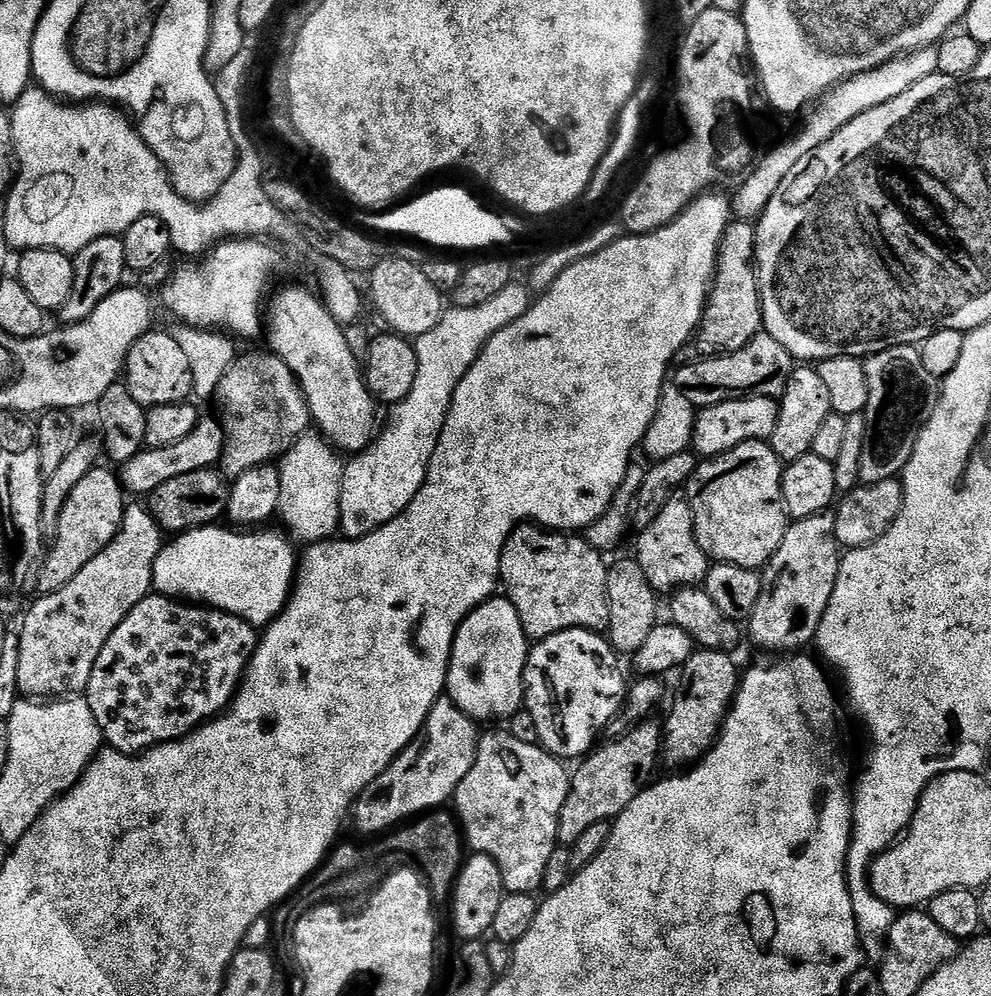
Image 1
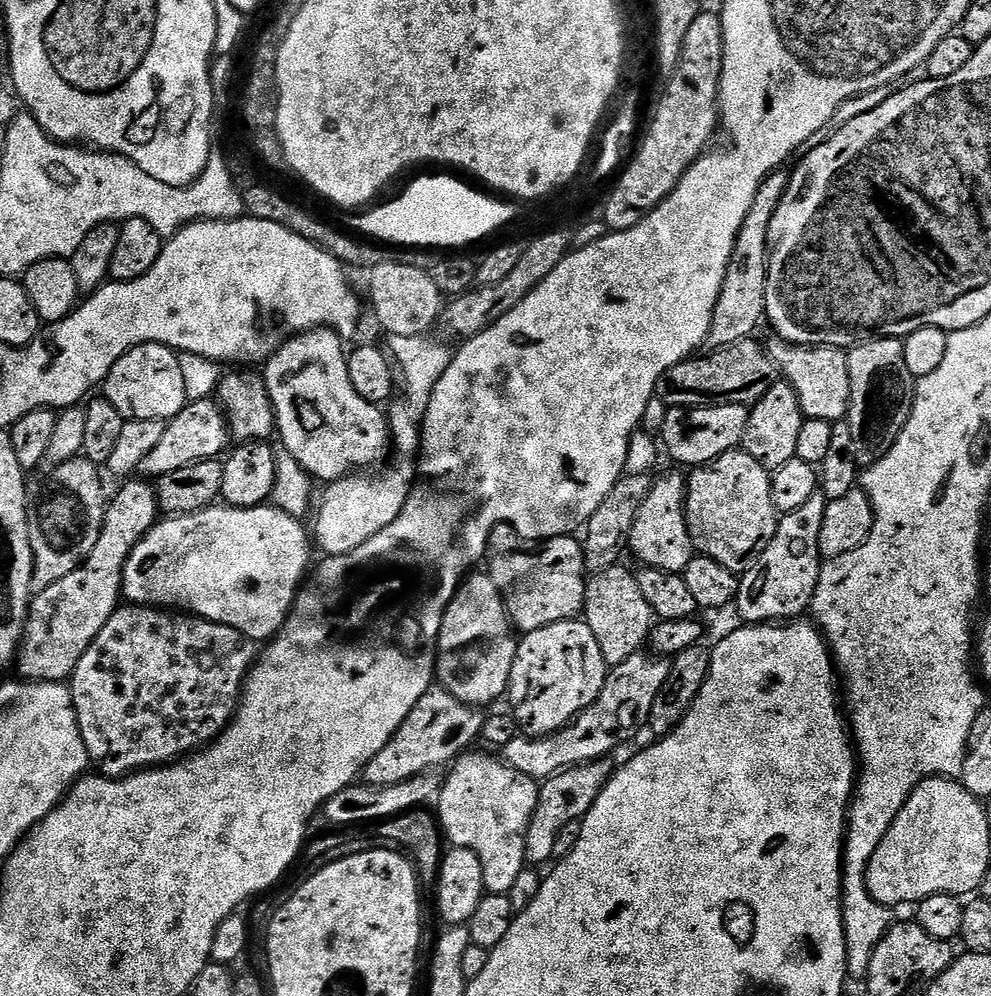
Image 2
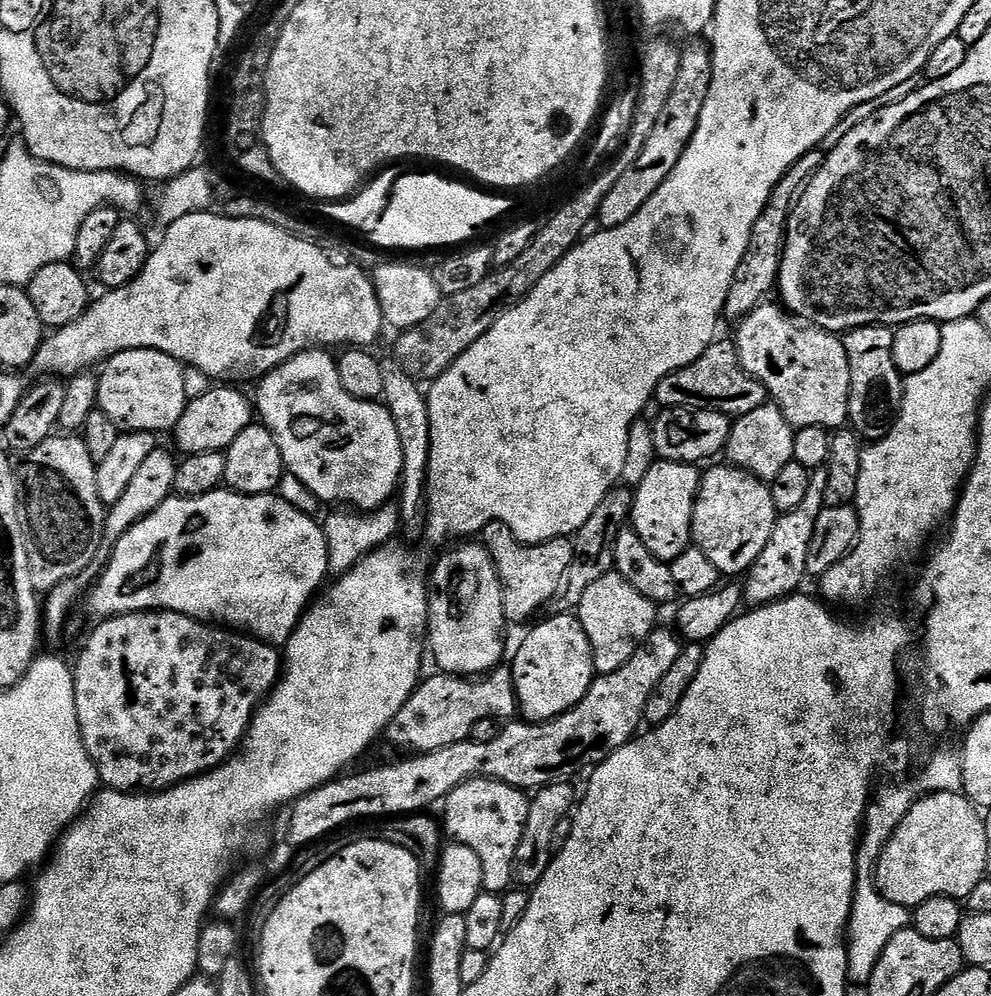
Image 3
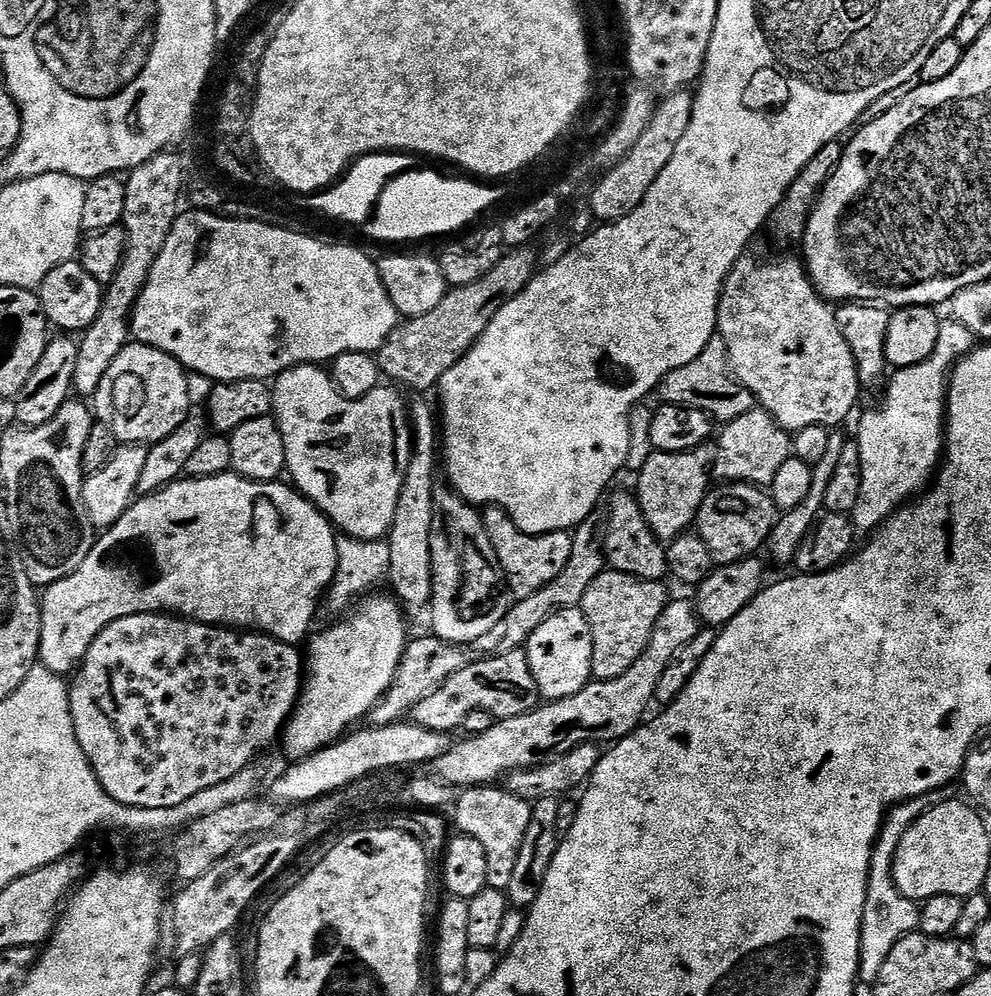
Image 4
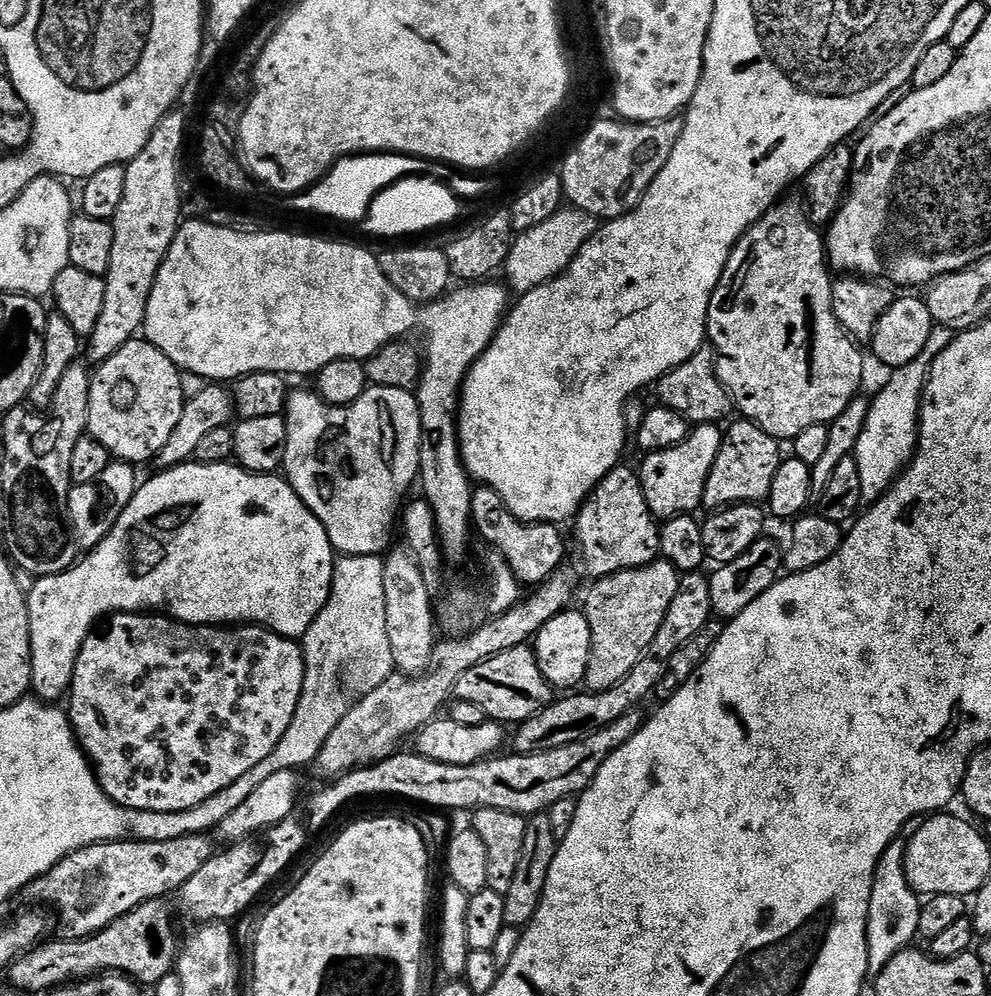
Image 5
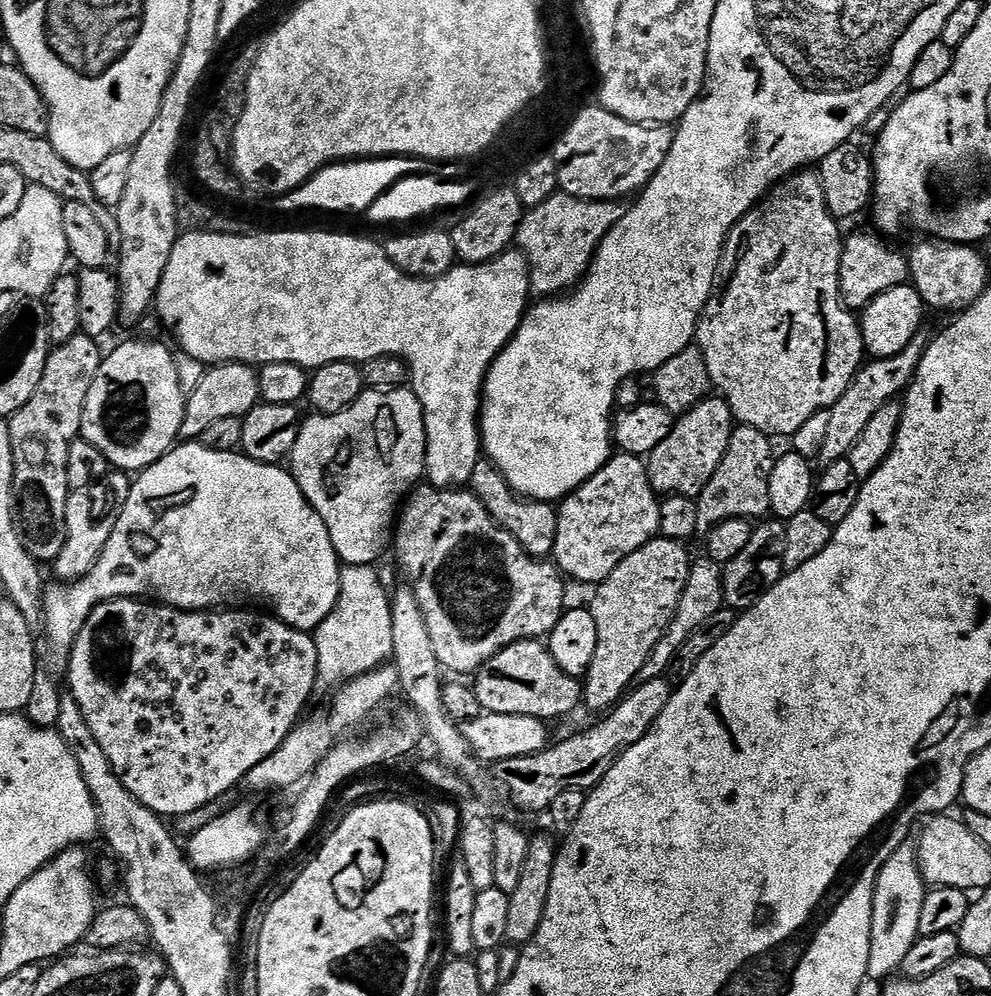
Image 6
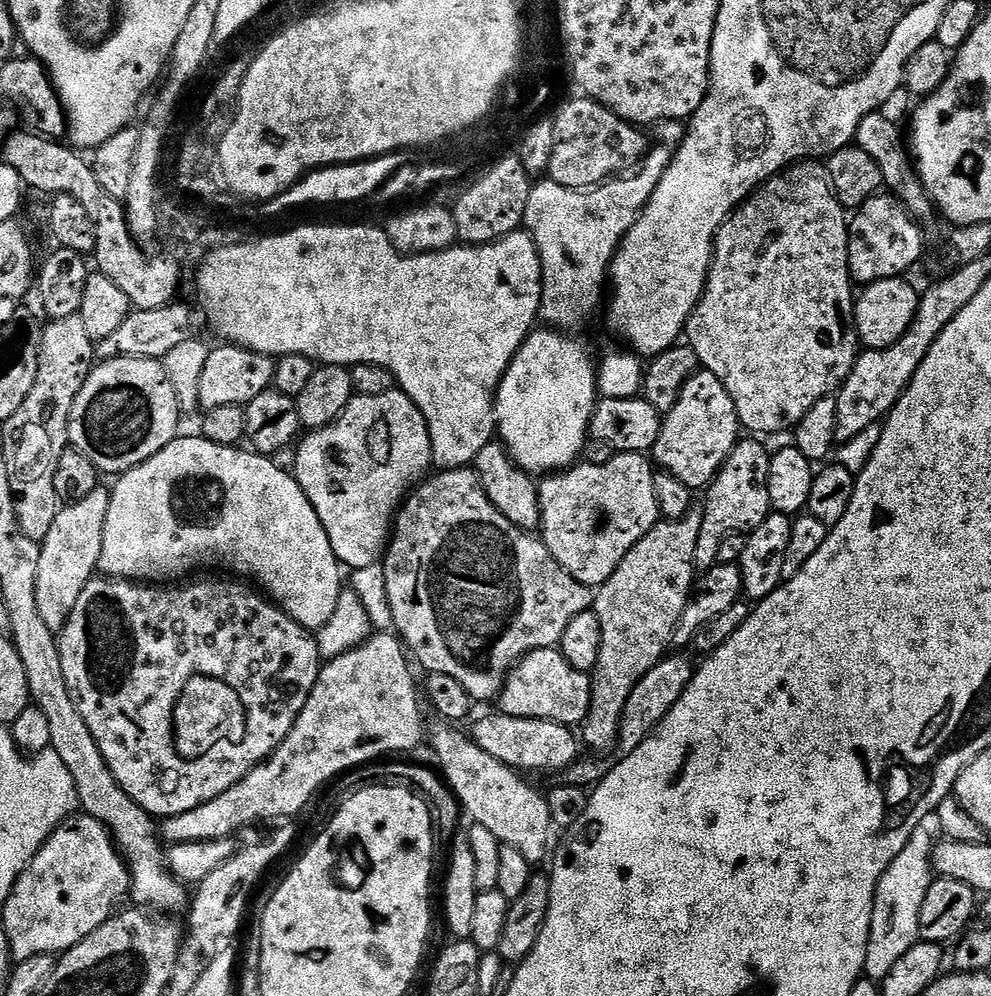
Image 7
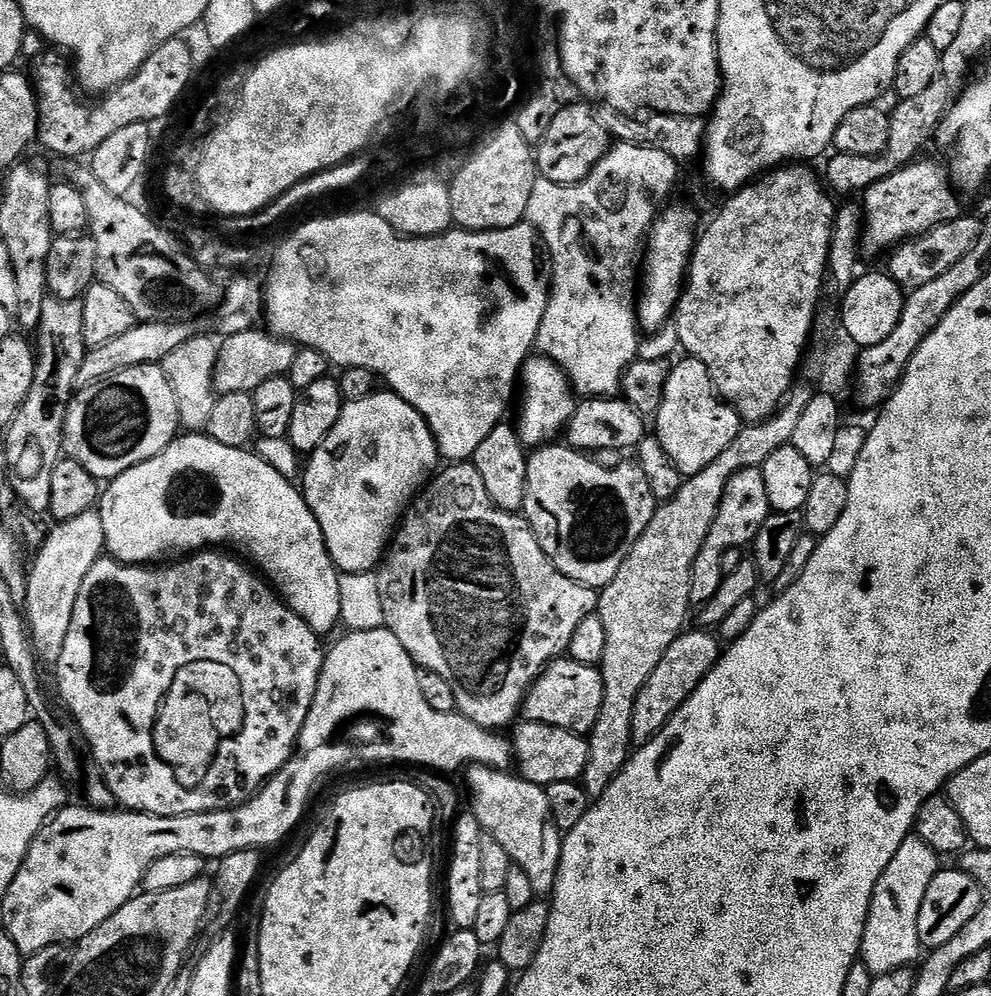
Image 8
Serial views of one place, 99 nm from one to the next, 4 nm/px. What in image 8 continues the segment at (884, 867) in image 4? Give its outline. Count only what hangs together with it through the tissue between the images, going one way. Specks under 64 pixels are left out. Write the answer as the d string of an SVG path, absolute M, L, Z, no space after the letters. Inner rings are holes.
M909 834L902 846L898 846L898 854L890 858L890 866L882 870L882 878L878 878L874 886L859 954L859 959L872 971L873 976L915 965L921 959L918 910L922 910L922 898L926 898L926 889L930 887L930 882L934 882L936 873L941 868L941 857L915 834Z

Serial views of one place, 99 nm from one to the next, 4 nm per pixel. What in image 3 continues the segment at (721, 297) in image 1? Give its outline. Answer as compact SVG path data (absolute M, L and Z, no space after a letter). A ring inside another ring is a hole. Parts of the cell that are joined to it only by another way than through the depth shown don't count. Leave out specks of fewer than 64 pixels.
M823 147L812 148L778 182L778 186L772 191L770 202L758 214L758 222L754 222L754 230L750 234L750 246L746 246L746 254L742 254L742 262L738 262L738 270L734 274L734 282L730 282L730 294L726 298L724 316L739 322L745 316L749 316L758 305L765 303L768 296L773 295L780 278L780 258L784 254L784 240L788 236L788 219L796 200L802 194L802 190L814 178L814 174L822 166L825 158Z

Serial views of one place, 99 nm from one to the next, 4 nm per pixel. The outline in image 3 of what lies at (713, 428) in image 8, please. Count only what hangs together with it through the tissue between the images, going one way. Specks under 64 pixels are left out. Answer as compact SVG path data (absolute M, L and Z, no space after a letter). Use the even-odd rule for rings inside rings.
M657 459L655 463L645 470L640 485L635 485L630 527L640 535L642 542L646 542L654 558L670 562L678 558L678 554L682 554L692 544L692 515L696 505L696 495L700 489L702 472L697 465L686 462Z

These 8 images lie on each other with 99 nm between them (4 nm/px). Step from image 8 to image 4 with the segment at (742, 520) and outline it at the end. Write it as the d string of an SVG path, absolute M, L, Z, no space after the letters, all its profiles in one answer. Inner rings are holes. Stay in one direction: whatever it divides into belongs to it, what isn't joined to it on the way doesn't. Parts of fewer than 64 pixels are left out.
M759 406L752 408L750 414L742 414L742 418L734 418L723 425L719 429L715 446L714 476L715 479L717 476L717 481L720 482L771 486L778 469L782 467L782 462L793 456L790 433L765 408Z

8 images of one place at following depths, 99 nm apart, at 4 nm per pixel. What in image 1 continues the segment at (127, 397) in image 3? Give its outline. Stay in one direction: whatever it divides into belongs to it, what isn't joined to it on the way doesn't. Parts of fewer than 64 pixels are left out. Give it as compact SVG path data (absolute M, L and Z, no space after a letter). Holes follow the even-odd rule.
M153 330L140 336L124 362L122 380L130 398L145 410L154 406L183 404L192 396L190 364L186 362L186 354L182 354L182 346L178 346L171 331Z

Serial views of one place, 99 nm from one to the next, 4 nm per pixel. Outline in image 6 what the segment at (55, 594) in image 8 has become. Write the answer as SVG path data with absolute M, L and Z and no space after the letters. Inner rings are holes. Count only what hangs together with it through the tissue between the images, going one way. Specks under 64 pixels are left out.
M119 470L109 471L102 481L104 493L100 496L100 504L104 509L96 516L96 508L92 505L91 491L69 492L66 502L66 546L62 546L62 554L54 561L56 568L55 579L60 582L80 580L98 562L106 542L110 542L110 534L114 530L116 520L120 517L121 510L132 489L132 480L129 473Z

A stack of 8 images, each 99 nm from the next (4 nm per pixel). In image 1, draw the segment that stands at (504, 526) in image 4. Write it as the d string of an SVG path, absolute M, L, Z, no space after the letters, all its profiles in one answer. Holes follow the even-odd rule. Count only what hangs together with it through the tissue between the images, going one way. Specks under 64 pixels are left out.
M517 526L511 529L500 552L500 584L506 599L518 610L522 630L529 641L544 640L571 628L600 630L608 622L608 599L606 578L609 565L604 564L602 552L588 544L580 534L565 534L551 530L537 530L532 526Z

